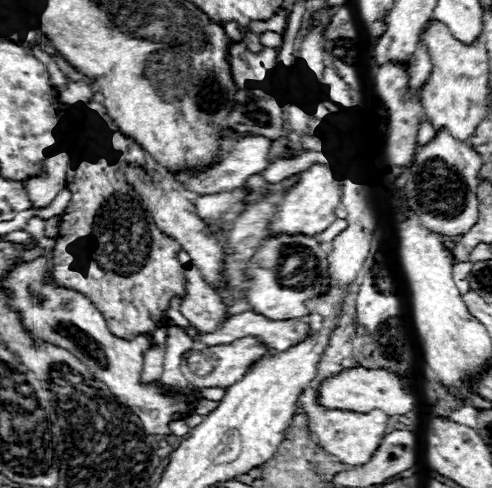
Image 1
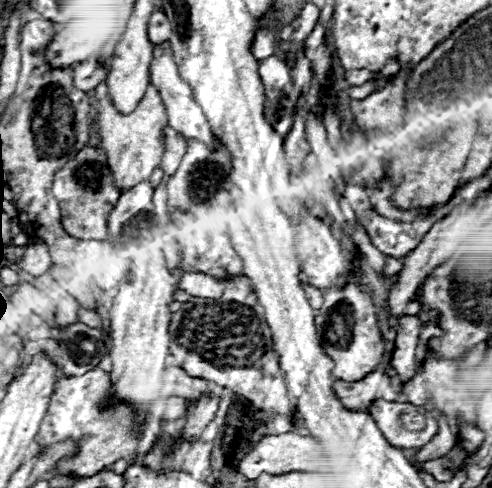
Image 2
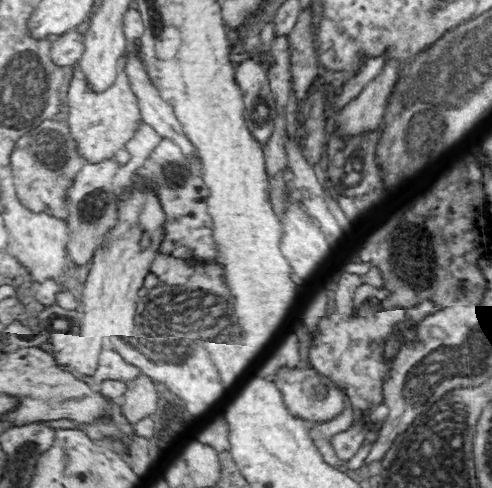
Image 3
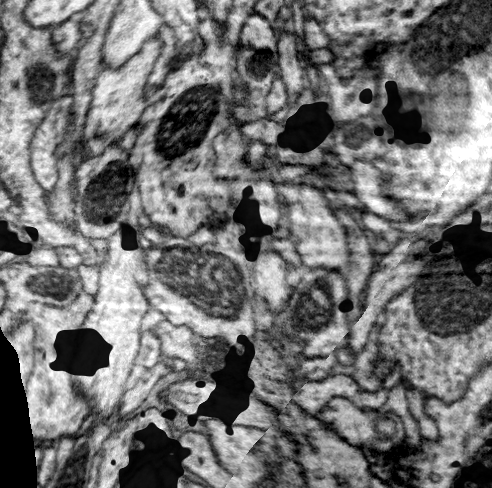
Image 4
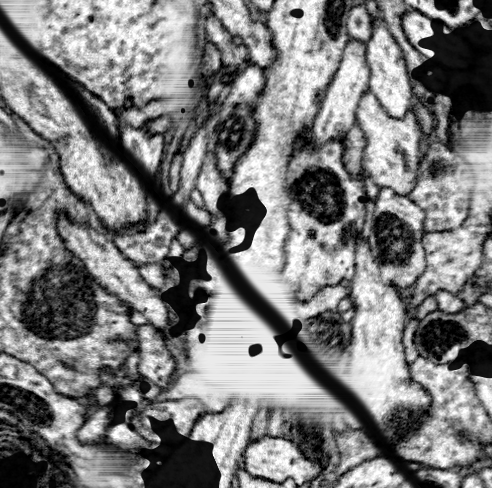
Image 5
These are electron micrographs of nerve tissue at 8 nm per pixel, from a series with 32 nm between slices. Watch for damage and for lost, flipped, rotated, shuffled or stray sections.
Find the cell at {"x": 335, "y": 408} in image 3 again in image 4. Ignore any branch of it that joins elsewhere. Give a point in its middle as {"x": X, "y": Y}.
{"x": 359, "y": 427}

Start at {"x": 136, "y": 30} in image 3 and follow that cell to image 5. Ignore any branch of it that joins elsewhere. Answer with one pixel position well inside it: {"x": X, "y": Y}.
{"x": 359, "y": 24}

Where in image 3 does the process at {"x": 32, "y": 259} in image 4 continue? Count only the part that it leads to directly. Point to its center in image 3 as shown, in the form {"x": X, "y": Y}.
{"x": 45, "y": 295}

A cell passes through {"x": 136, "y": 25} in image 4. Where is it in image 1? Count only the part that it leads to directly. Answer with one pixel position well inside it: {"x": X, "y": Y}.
{"x": 459, "y": 8}

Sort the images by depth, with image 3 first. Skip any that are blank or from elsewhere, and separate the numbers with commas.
3, 2, 5, 1, 4

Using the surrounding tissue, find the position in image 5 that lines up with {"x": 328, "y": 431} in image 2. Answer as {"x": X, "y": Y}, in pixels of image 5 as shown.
{"x": 234, "y": 434}

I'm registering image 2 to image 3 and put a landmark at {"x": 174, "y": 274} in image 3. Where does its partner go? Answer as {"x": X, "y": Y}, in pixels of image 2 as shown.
{"x": 207, "y": 289}

